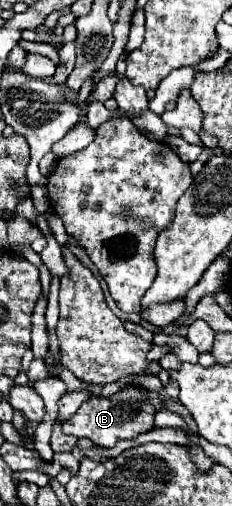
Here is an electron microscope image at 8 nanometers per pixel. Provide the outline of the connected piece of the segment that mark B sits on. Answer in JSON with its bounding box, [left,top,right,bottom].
[63,386,157,448]

